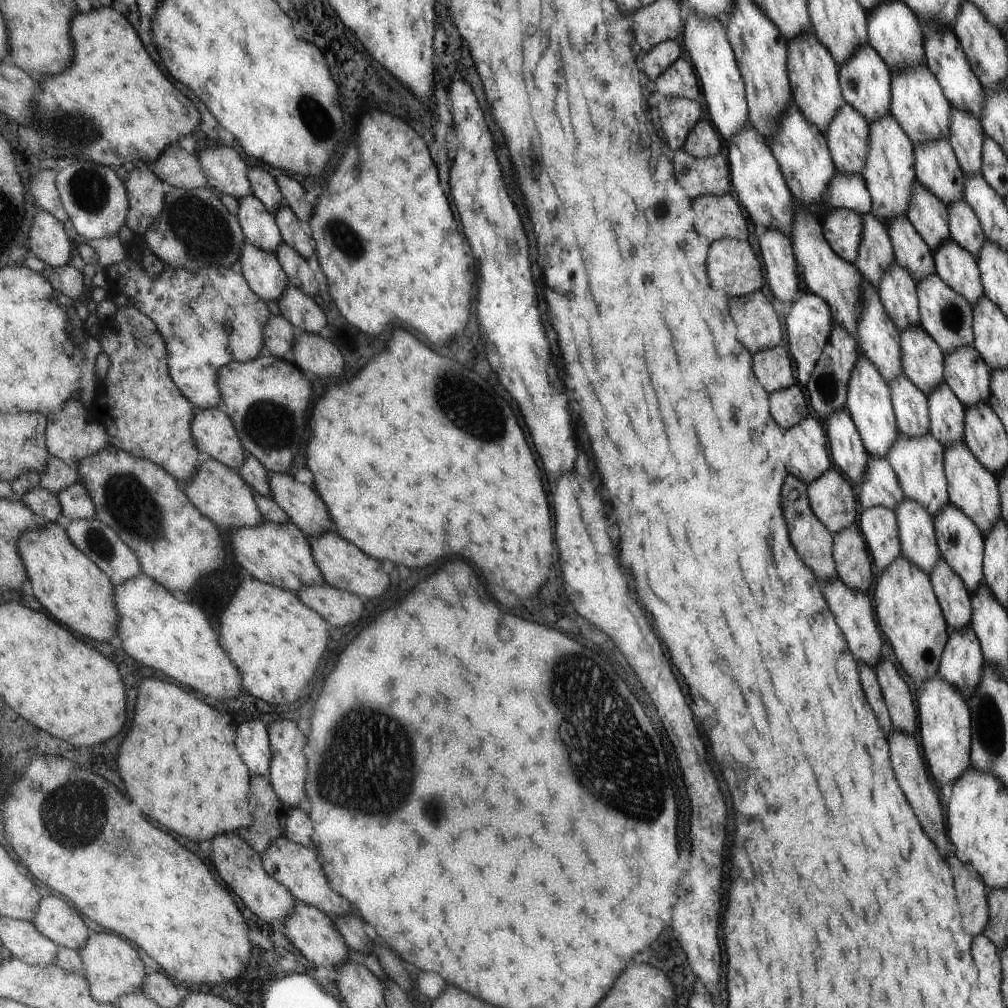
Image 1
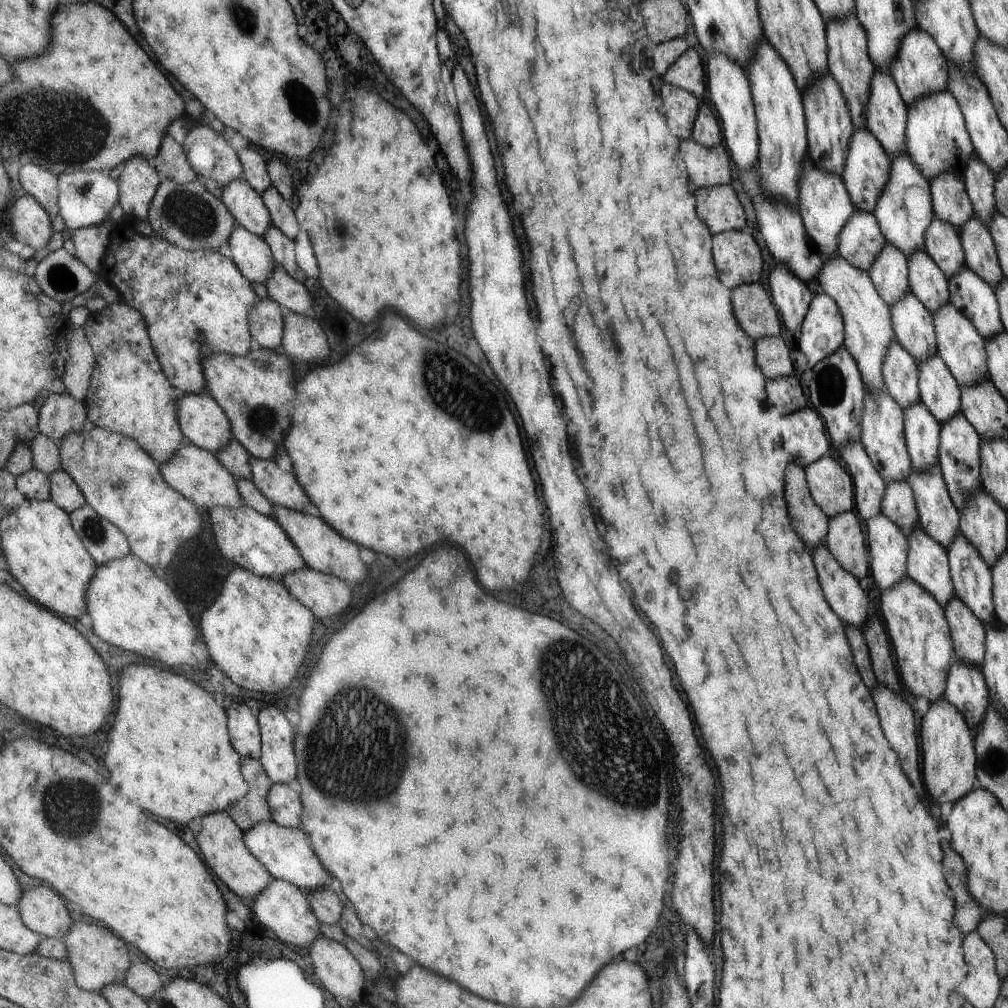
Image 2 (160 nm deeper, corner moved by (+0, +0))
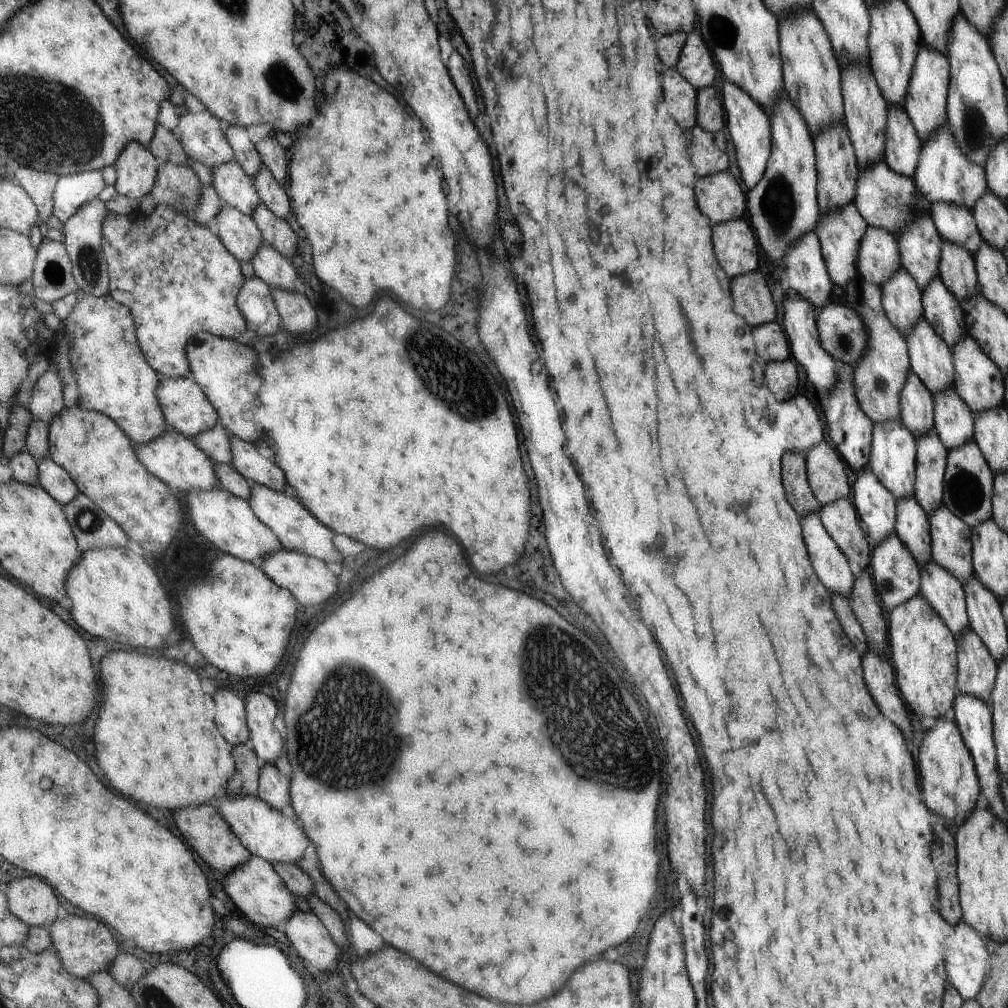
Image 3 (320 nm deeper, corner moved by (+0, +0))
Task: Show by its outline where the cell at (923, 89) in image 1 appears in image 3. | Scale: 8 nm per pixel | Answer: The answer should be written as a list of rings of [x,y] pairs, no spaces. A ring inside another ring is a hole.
[[[943,122],[943,126],[939,126],[934,134],[927,134],[927,138],[921,141],[922,151],[913,177],[918,192],[921,192],[930,204],[952,202],[960,206],[973,207],[975,202],[986,193],[985,171],[979,164],[970,162],[963,154],[949,122]]]

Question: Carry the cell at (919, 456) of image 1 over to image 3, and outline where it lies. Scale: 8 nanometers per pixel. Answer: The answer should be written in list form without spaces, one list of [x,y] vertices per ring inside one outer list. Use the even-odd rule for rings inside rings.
[[[943,504],[929,512],[929,528],[931,560],[946,567],[959,583],[966,582],[974,573],[970,528]]]

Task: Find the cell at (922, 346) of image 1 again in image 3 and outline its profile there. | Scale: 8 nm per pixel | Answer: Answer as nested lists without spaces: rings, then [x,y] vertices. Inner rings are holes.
[[[954,386],[935,392],[934,402],[934,431],[937,432],[943,446],[950,452],[963,446],[974,437],[973,412],[967,407]]]

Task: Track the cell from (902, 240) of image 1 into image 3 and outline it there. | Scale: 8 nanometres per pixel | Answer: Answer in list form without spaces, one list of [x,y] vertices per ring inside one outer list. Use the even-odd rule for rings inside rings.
[[[939,276],[931,278],[921,296],[922,318],[931,324],[950,348],[966,334],[965,312],[961,304]]]

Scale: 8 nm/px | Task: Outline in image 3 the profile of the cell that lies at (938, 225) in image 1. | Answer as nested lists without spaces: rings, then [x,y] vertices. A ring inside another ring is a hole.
[[[942,240],[938,276],[955,295],[959,304],[965,298],[971,298],[971,294],[975,294],[978,289],[973,256],[965,247],[949,240]]]

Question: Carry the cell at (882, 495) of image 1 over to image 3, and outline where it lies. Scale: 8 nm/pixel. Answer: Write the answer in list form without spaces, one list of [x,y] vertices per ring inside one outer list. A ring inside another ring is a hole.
[[[914,496],[897,500],[897,521],[894,533],[905,544],[915,562],[922,564],[930,558],[929,516]]]

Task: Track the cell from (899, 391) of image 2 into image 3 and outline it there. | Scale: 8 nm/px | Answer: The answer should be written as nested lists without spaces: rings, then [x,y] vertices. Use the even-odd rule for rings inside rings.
[[[910,371],[906,385],[901,391],[901,413],[899,418],[906,424],[914,438],[934,429],[933,396],[925,384]]]

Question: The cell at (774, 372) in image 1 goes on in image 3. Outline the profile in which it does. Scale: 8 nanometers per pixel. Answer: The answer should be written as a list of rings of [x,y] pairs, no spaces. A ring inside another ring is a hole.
[[[775,322],[755,326],[755,346],[759,346],[759,356],[769,362],[783,362],[789,359],[790,346],[787,346],[786,334]]]

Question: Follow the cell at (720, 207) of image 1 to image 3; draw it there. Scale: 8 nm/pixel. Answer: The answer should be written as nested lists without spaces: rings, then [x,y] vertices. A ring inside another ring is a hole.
[[[728,171],[699,177],[695,194],[699,194],[699,210],[703,210],[711,222],[725,222],[745,216],[743,192]]]

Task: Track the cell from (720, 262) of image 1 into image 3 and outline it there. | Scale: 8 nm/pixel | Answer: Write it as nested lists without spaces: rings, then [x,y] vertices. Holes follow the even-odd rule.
[[[743,217],[715,224],[715,256],[727,274],[750,273],[757,268],[757,244]]]

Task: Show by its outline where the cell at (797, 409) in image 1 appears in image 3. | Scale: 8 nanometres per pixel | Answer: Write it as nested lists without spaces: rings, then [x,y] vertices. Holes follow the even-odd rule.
[[[793,360],[767,362],[765,382],[767,382],[767,386],[771,386],[771,394],[775,394],[775,398],[785,400],[785,402],[789,398],[793,398],[795,390],[797,390],[797,374],[795,374]]]

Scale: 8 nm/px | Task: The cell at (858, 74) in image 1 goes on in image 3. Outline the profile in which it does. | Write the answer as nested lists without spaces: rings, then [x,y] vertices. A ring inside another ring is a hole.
[[[897,104],[887,105],[885,153],[883,159],[896,174],[913,179],[922,141],[909,116]]]

